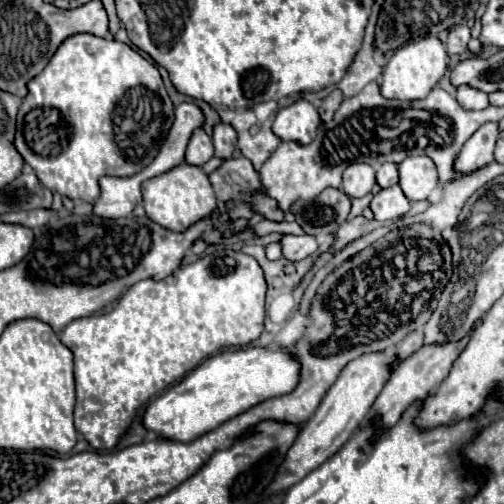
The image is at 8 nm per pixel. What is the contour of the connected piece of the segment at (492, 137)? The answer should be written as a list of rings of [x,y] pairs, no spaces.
[[[494,122],[478,128],[462,146],[454,160],[454,170],[458,174],[472,174],[494,160],[494,142],[498,136],[498,126]]]

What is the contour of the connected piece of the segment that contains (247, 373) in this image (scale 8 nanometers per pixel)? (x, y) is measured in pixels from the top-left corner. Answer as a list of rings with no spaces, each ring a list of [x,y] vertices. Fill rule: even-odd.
[[[248,346],[234,352],[220,352],[206,358],[186,378],[150,402],[144,412],[144,426],[160,432],[164,438],[190,442],[268,398],[292,392],[298,380],[298,358],[286,348],[270,350],[264,346]]]

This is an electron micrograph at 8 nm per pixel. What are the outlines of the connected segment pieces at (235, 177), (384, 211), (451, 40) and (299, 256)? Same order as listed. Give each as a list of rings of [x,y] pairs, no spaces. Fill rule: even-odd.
[[[244,156],[236,160],[226,160],[216,172],[210,174],[210,182],[220,202],[246,202],[250,204],[252,212],[264,216],[266,220],[284,220],[284,212],[280,210],[278,202],[266,196],[258,172]]]
[[[396,184],[394,188],[380,190],[374,196],[370,208],[372,208],[376,220],[396,220],[396,218],[402,218],[404,214],[408,214],[410,200],[404,196],[402,188]]]
[[[454,26],[448,34],[448,42],[446,42],[446,52],[450,56],[454,54],[464,54],[468,52],[468,40],[470,40],[470,28],[468,26]]]
[[[286,234],[280,244],[282,244],[282,250],[284,250],[284,258],[288,258],[292,262],[304,260],[306,256],[314,254],[316,248],[318,248],[314,236],[292,236],[292,234]]]

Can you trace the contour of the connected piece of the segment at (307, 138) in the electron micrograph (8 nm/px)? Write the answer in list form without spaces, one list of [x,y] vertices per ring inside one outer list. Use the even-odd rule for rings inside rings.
[[[298,100],[292,106],[286,106],[276,112],[272,130],[282,140],[310,144],[316,136],[318,126],[320,126],[318,110],[310,102]]]

